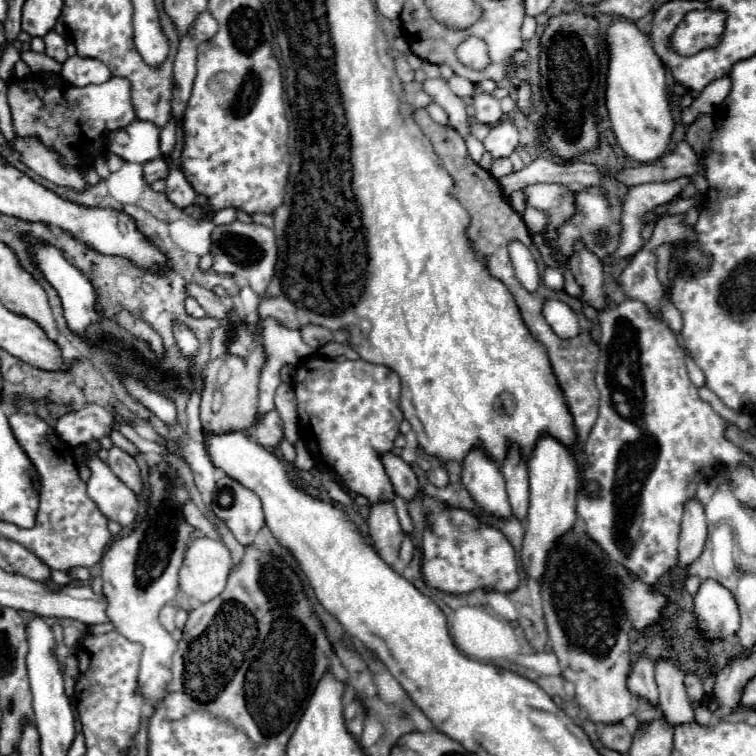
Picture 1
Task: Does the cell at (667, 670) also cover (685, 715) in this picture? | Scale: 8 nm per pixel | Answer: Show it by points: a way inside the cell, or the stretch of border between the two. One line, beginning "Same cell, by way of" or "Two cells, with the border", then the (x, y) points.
Same cell, by way of (676, 693)

